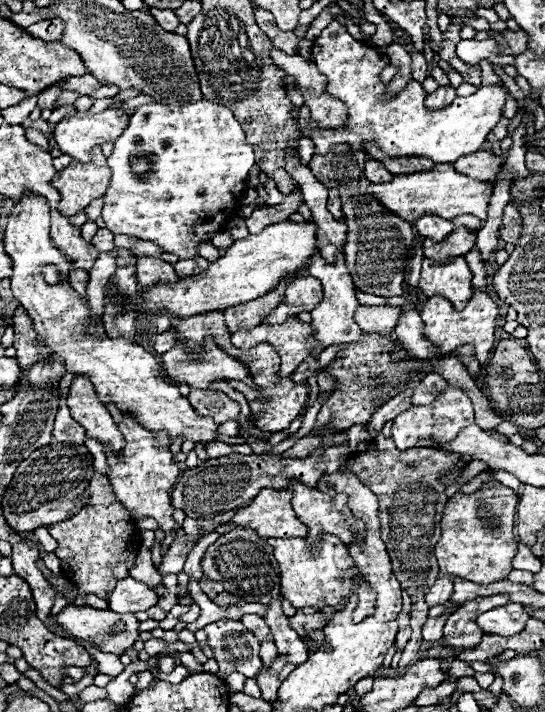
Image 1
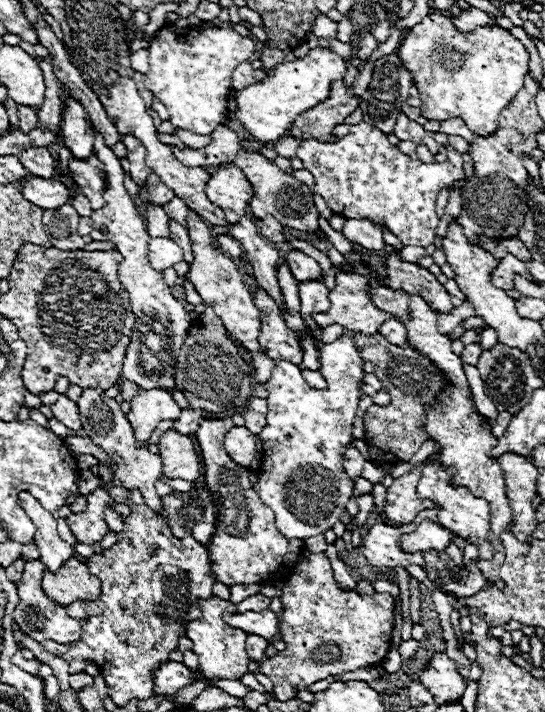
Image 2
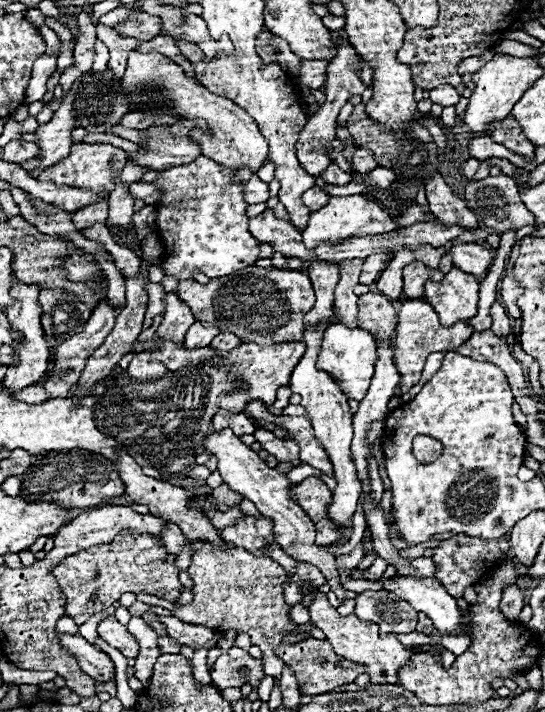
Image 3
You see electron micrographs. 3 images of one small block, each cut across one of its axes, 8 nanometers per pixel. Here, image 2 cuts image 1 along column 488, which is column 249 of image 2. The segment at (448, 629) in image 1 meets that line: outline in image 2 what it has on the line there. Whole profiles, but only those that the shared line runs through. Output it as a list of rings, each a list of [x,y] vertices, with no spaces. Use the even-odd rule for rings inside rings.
[[[254,594],[246,600],[242,600],[236,608],[238,612],[246,612],[246,610],[266,610],[270,606],[270,598],[264,596],[264,594]]]

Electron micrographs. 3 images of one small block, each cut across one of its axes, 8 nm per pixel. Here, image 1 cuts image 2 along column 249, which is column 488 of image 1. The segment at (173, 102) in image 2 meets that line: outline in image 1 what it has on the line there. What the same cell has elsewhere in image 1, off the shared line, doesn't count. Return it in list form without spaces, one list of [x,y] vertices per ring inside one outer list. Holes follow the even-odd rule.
[[[494,38],[460,40],[456,46],[456,56],[468,66],[478,66],[482,60],[490,58],[492,54],[500,54],[500,46]]]

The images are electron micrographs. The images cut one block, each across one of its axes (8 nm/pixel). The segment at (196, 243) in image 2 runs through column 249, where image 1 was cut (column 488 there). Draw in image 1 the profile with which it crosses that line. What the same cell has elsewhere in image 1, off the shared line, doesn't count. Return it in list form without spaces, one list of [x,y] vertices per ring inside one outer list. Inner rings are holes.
[[[474,292],[472,298],[468,300],[468,304],[464,306],[464,310],[454,310],[454,306],[444,296],[436,294],[426,300],[420,314],[426,324],[426,328],[424,328],[426,338],[430,338],[430,342],[434,342],[442,354],[450,354],[454,348],[470,344],[470,346],[474,346],[479,364],[484,366],[486,362],[489,362],[488,354],[494,344],[496,320],[500,316],[500,308],[498,308],[492,292]]]

